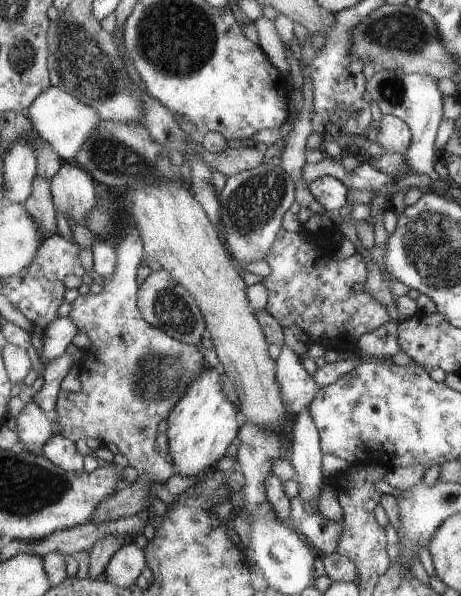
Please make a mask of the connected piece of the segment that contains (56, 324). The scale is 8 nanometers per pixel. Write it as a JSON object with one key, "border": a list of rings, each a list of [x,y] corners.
{"border":[[[67,316],[57,318],[43,329],[43,347],[41,347],[43,352],[38,353],[38,355],[48,359],[58,358],[67,351],[69,343],[72,342],[77,332],[79,332],[77,325]]]}

